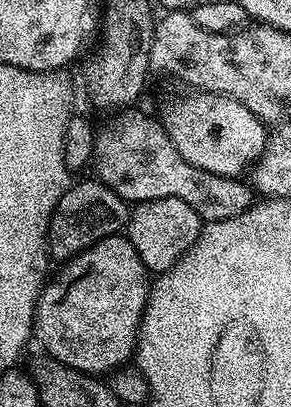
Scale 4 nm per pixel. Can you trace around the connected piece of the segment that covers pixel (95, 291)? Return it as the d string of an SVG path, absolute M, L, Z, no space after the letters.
M115 235L100 239L80 255L61 266L62 269L38 296L38 311L34 314L34 333L42 340L49 356L62 365L72 367L81 373L106 375L117 371L135 356L140 340L140 330L146 316L146 301L150 298L152 274L144 267L136 247L132 247L129 237Z

